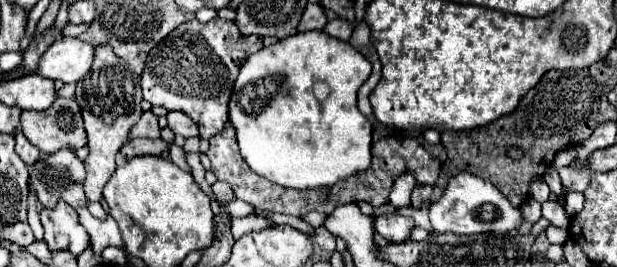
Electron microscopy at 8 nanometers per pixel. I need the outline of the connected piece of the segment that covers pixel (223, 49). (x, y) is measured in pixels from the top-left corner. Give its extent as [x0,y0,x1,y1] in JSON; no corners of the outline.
[141,17,261,139]

